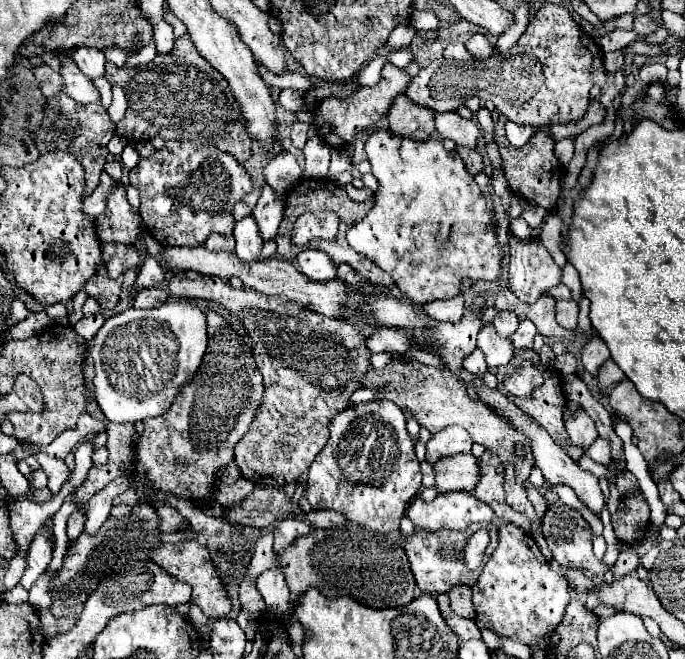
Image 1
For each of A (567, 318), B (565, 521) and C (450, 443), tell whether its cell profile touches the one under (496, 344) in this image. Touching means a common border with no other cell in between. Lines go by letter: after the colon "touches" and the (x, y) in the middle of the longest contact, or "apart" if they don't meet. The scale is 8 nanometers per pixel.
A: apart
B: apart
C: apart

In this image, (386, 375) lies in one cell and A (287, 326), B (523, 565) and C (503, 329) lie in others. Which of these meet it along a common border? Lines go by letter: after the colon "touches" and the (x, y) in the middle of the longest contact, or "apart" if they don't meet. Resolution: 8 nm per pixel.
A: touches (364, 375)
B: touches (539, 549)
C: apart

